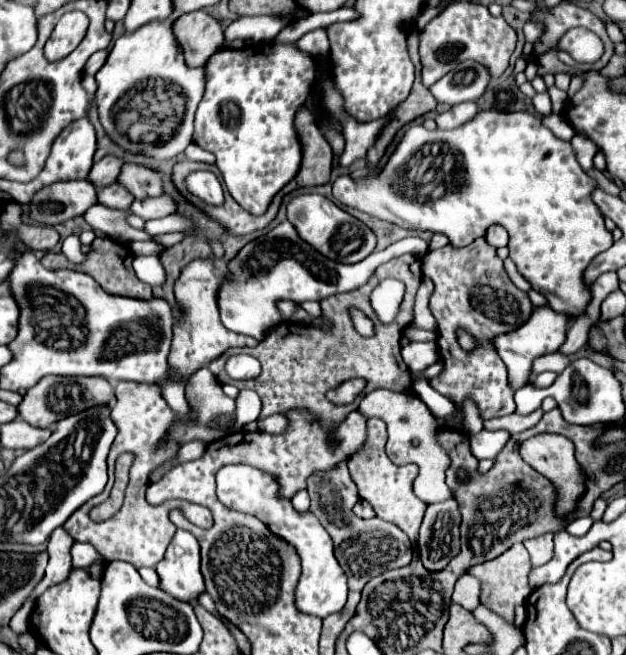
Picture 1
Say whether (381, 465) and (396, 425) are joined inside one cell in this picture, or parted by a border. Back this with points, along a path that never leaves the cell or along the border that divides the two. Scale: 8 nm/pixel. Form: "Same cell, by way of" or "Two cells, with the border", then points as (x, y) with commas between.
Two cells, with the border (368, 418), (378, 418), (386, 423), (388, 432), (386, 453), (395, 465), (415, 464), (418, 466), (419, 473), (414, 481), (413, 490)

